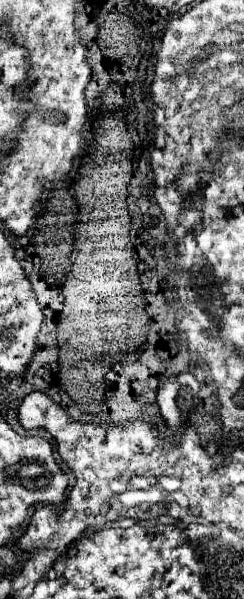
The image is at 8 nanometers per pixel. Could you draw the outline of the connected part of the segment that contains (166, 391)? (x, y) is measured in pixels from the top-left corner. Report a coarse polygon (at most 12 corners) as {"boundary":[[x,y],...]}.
{"boundary":[[179,377],[157,387],[157,405],[169,429],[179,429]]}

